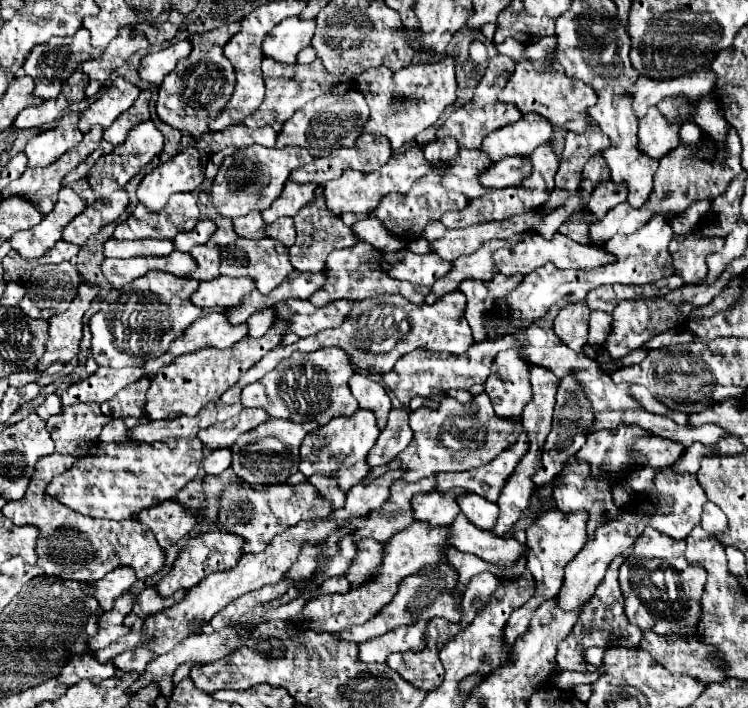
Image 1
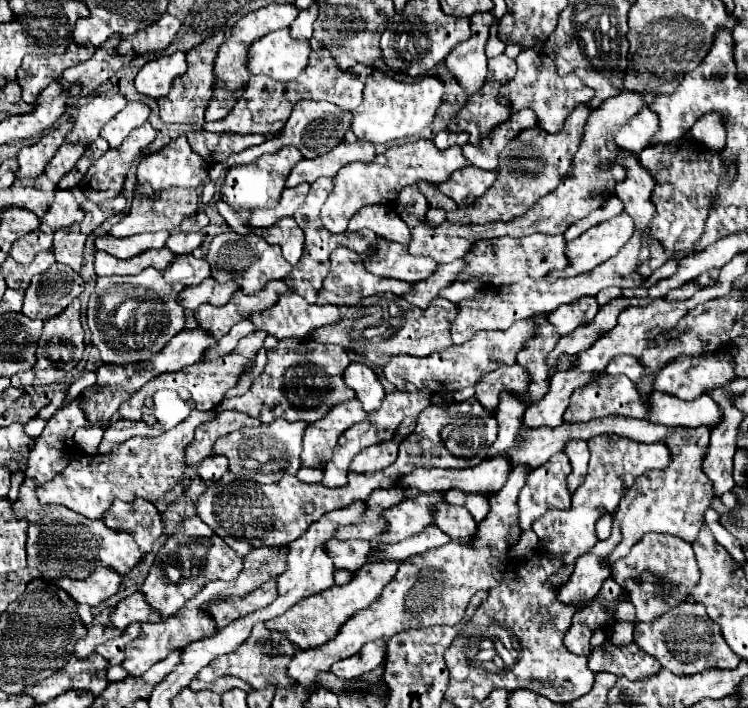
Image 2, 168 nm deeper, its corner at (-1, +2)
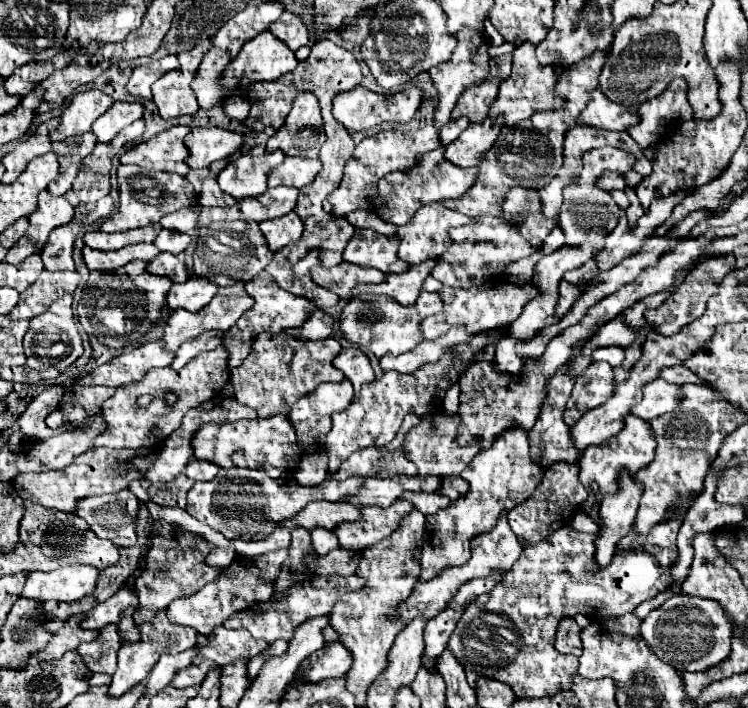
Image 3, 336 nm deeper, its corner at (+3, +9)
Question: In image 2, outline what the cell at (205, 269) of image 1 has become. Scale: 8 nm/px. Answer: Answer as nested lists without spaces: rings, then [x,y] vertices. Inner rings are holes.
[[[192,254],[176,256],[164,272],[164,280],[170,284],[182,282],[184,286],[194,286],[200,284],[204,278],[210,278],[210,266],[204,258],[194,258]]]

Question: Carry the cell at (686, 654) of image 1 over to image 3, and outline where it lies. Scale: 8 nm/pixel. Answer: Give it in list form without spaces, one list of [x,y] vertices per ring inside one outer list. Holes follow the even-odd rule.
[[[676,595],[664,601],[662,607],[654,609],[640,625],[642,637],[658,659],[672,665],[676,671],[704,671],[718,665],[730,655],[732,623],[724,609],[710,599],[694,595]]]

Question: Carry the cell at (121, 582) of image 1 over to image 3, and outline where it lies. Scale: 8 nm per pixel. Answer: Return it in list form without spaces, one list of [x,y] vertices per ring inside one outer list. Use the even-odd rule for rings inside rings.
[[[68,565],[50,573],[32,571],[22,595],[40,601],[78,601],[94,591],[98,577],[100,571],[92,565]]]

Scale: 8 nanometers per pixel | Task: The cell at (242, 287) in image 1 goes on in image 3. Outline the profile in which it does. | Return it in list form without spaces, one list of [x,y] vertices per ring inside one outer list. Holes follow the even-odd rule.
[[[190,277],[184,283],[174,283],[168,291],[168,307],[170,309],[186,309],[186,311],[200,311],[206,307],[214,293],[218,291],[218,285],[204,279],[204,277]]]

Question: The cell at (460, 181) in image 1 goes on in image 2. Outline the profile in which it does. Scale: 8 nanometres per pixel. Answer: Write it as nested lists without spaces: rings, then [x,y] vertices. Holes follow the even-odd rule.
[[[432,140],[408,142],[402,146],[392,146],[384,154],[378,154],[372,162],[352,162],[340,168],[334,178],[334,192],[328,196],[322,206],[322,222],[334,232],[342,234],[348,228],[348,220],[366,204],[390,204],[396,194],[418,180],[426,180],[430,184],[440,184],[450,178],[450,174],[458,168],[466,166],[466,158],[462,156],[460,146],[450,146],[446,150],[438,150]]]

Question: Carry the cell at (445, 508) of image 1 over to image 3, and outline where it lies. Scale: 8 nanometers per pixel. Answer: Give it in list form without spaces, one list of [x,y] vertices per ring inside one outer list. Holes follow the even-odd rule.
[[[406,499],[394,501],[388,509],[378,509],[378,507],[364,507],[362,509],[362,519],[354,523],[342,523],[334,531],[340,539],[340,545],[346,549],[366,549],[384,537],[388,537],[398,523],[410,513],[414,505]]]

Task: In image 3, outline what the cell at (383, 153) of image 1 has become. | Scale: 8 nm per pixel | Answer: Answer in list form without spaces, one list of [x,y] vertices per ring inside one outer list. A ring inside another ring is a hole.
[[[286,157],[282,165],[274,167],[270,177],[268,177],[268,185],[276,187],[276,185],[288,185],[288,187],[302,187],[306,183],[310,183],[316,175],[318,169],[322,167],[322,163],[318,159],[302,159],[302,157]]]

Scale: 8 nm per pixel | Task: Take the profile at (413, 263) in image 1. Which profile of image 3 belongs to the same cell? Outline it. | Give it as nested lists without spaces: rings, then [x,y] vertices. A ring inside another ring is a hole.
[[[360,231],[358,239],[350,241],[344,249],[344,259],[354,265],[380,269],[386,275],[410,269],[410,265],[398,257],[398,237],[386,237],[370,231]]]

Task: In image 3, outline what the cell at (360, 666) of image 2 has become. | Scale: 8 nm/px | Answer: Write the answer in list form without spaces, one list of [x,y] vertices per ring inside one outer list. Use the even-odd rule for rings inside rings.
[[[332,643],[318,653],[312,653],[302,665],[298,675],[304,675],[308,683],[318,683],[322,679],[336,679],[348,673],[352,665],[350,651],[342,643]]]

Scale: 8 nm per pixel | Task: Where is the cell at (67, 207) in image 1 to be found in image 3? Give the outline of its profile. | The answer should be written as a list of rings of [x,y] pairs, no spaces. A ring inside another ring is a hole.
[[[42,191],[38,195],[38,209],[28,217],[30,227],[26,235],[10,247],[10,253],[6,255],[8,263],[22,263],[30,253],[42,251],[42,247],[48,241],[48,235],[54,227],[70,223],[74,217],[74,209],[68,203],[66,197],[54,197],[48,191]]]

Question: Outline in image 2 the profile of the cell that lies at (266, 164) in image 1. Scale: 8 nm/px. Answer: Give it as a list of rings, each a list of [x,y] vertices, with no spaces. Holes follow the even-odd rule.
[[[282,148],[276,154],[264,154],[250,164],[238,164],[228,168],[222,182],[222,200],[236,210],[254,210],[254,208],[276,208],[284,182],[290,170],[302,160],[302,154],[296,148]]]

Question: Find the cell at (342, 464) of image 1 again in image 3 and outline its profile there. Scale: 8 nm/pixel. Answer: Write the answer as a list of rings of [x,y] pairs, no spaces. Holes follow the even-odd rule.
[[[348,379],[340,381],[340,383],[322,383],[316,391],[308,393],[306,397],[302,397],[298,403],[292,405],[288,417],[296,429],[296,435],[298,435],[298,443],[300,445],[306,445],[302,447],[304,453],[312,453],[312,451],[320,451],[322,445],[324,445],[324,437],[326,433],[330,433],[330,425],[332,425],[332,415],[342,411],[342,409],[348,409],[350,407],[350,401],[354,399],[354,391],[352,391],[352,385]]]

